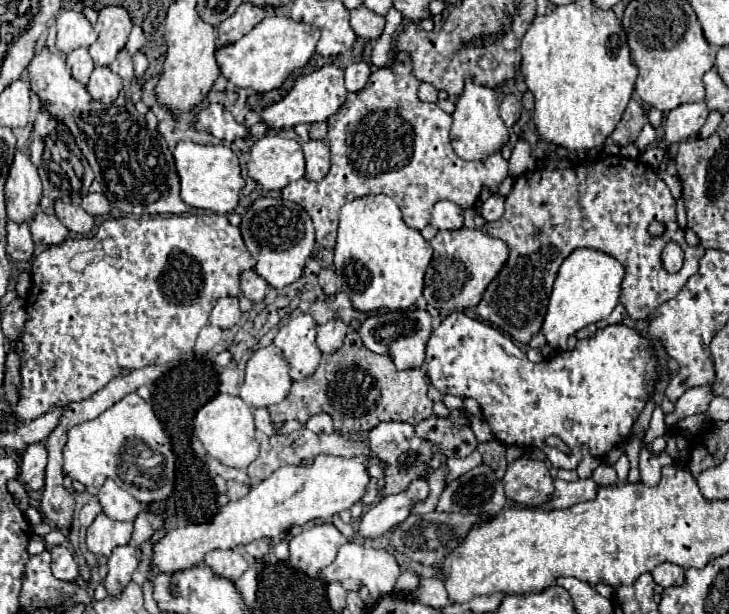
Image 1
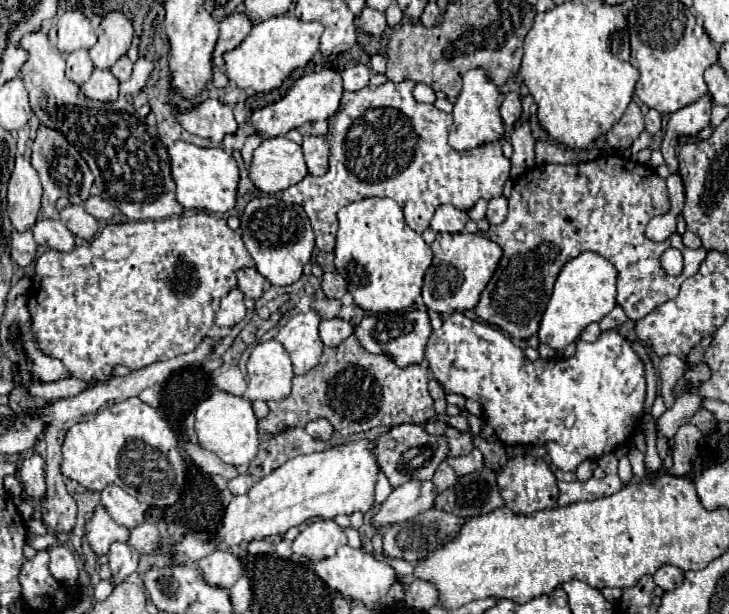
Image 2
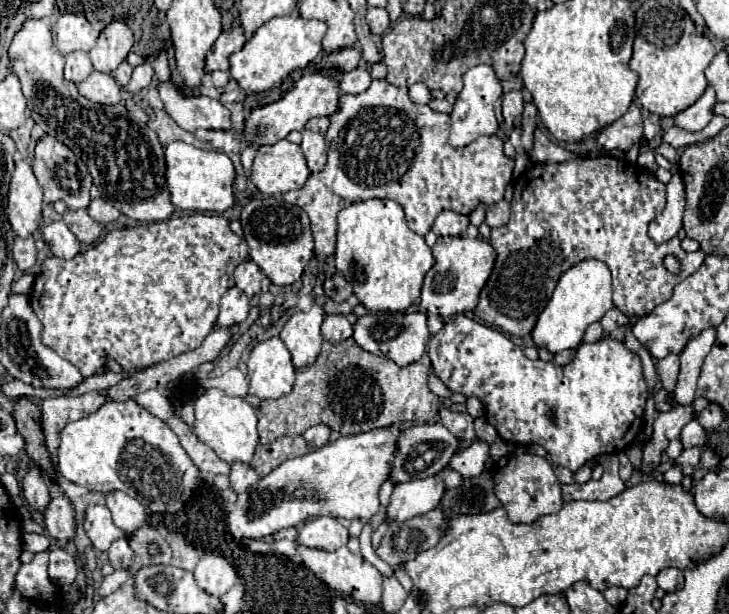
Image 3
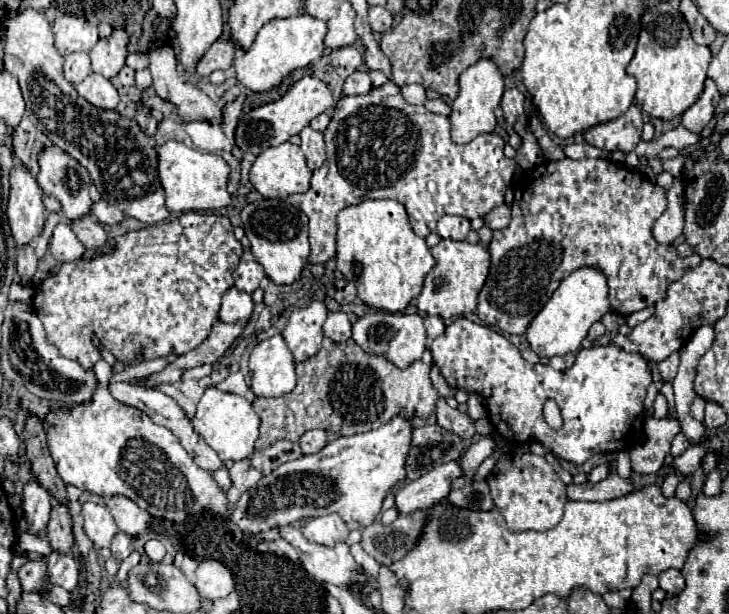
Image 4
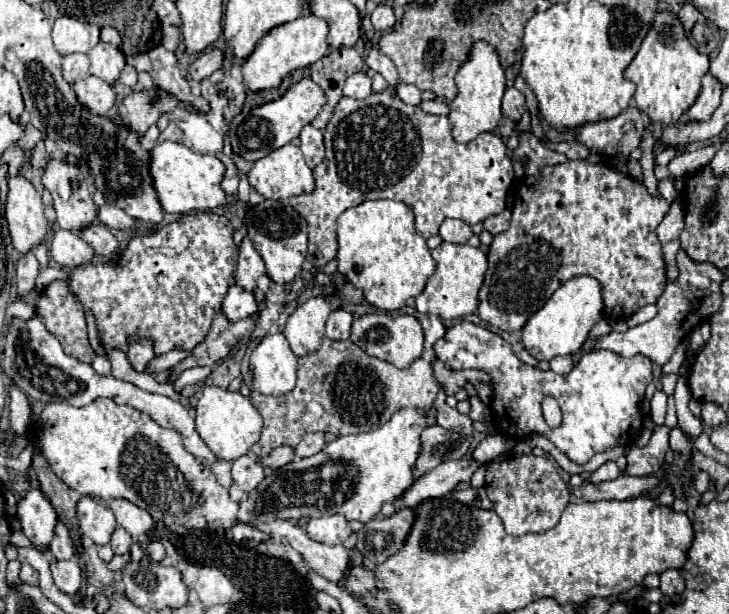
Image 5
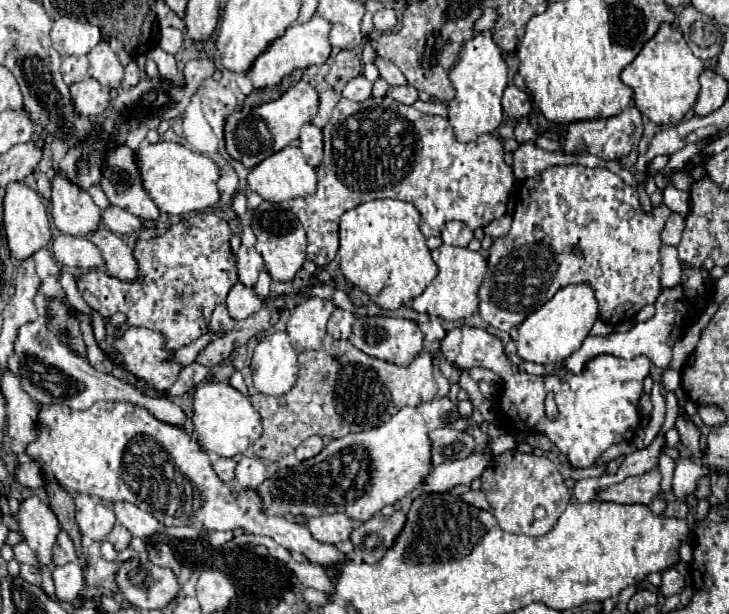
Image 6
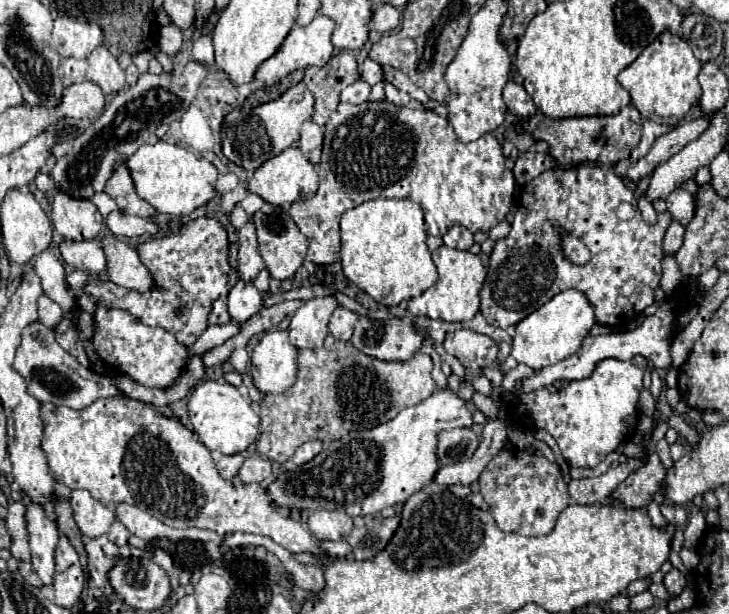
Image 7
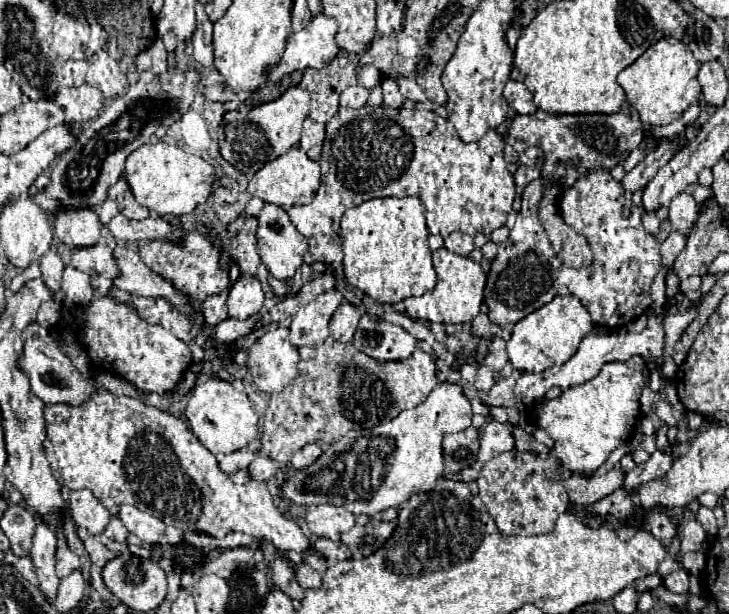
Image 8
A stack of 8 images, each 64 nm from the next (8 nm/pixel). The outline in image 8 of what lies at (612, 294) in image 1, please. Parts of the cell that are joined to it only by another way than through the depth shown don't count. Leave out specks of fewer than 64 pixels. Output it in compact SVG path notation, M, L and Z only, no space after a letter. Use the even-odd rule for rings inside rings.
M554 296L542 308L530 312L514 324L506 352L508 360L518 370L540 372L556 364L564 364L578 348L582 338L592 330L592 320L584 304L574 296Z

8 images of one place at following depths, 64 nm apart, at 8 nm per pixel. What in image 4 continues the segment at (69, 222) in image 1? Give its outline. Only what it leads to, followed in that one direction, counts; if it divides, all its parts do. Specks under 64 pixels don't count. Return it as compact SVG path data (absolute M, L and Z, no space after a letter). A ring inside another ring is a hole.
M84 216L80 220L74 220L70 222L70 226L88 250L100 252L108 244L108 232L102 228L102 224L94 216Z

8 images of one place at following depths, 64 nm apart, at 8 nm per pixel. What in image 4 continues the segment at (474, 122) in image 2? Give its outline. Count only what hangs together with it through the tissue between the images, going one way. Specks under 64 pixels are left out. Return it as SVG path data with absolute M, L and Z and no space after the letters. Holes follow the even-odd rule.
M480 58L476 64L468 66L460 74L458 84L460 84L460 92L458 92L458 98L452 102L452 114L450 114L452 140L456 144L468 144L478 134L492 132L496 128L498 120L494 112L500 106L500 100L504 94L504 76L492 58Z

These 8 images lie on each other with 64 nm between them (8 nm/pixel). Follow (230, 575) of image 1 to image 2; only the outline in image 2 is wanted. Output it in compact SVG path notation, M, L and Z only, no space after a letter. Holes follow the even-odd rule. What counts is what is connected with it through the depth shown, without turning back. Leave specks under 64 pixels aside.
M218 550L198 560L198 572L202 574L206 584L228 590L242 576L242 564L234 554Z

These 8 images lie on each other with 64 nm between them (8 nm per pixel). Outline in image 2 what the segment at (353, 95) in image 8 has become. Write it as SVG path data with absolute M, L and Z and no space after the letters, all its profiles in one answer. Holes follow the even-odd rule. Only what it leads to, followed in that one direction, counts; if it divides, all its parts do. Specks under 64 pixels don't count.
M364 64L344 68L344 70L342 70L344 90L348 90L348 92L358 92L358 90L362 90L362 88L368 84L370 74L372 74L372 72L370 72Z

